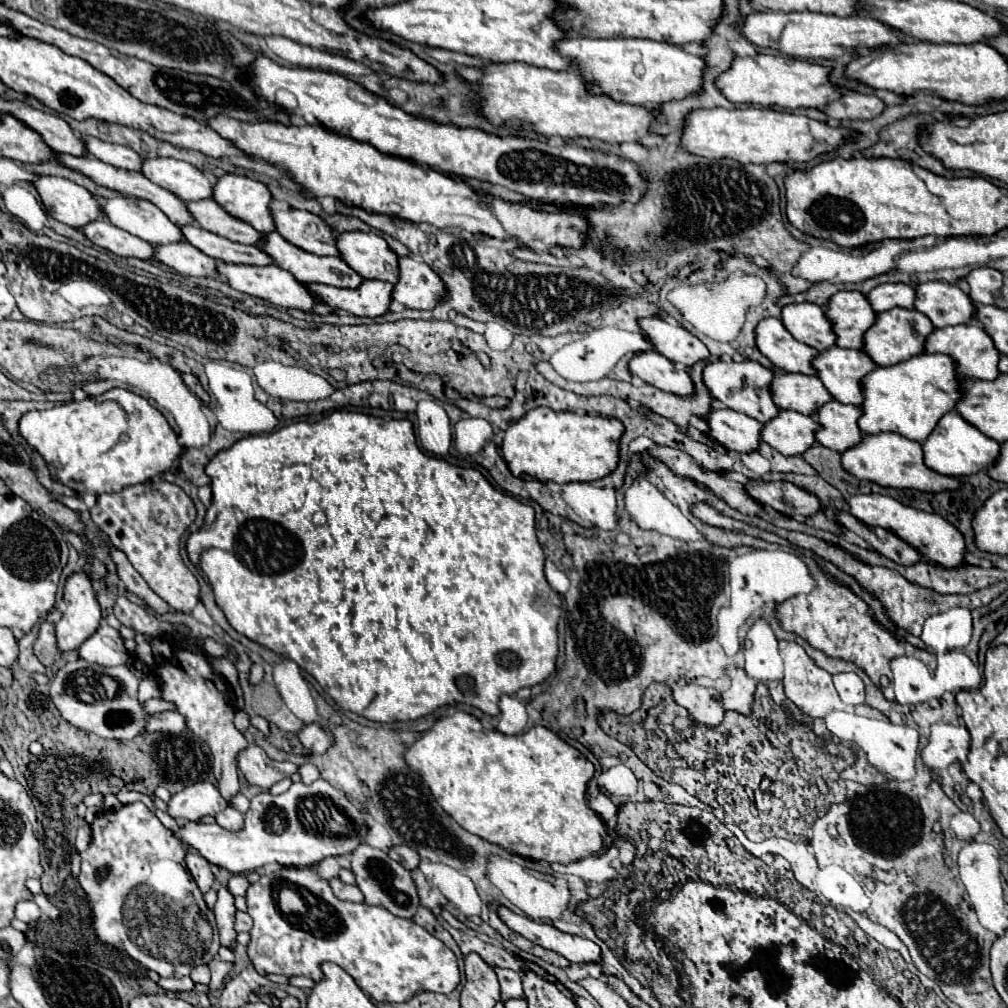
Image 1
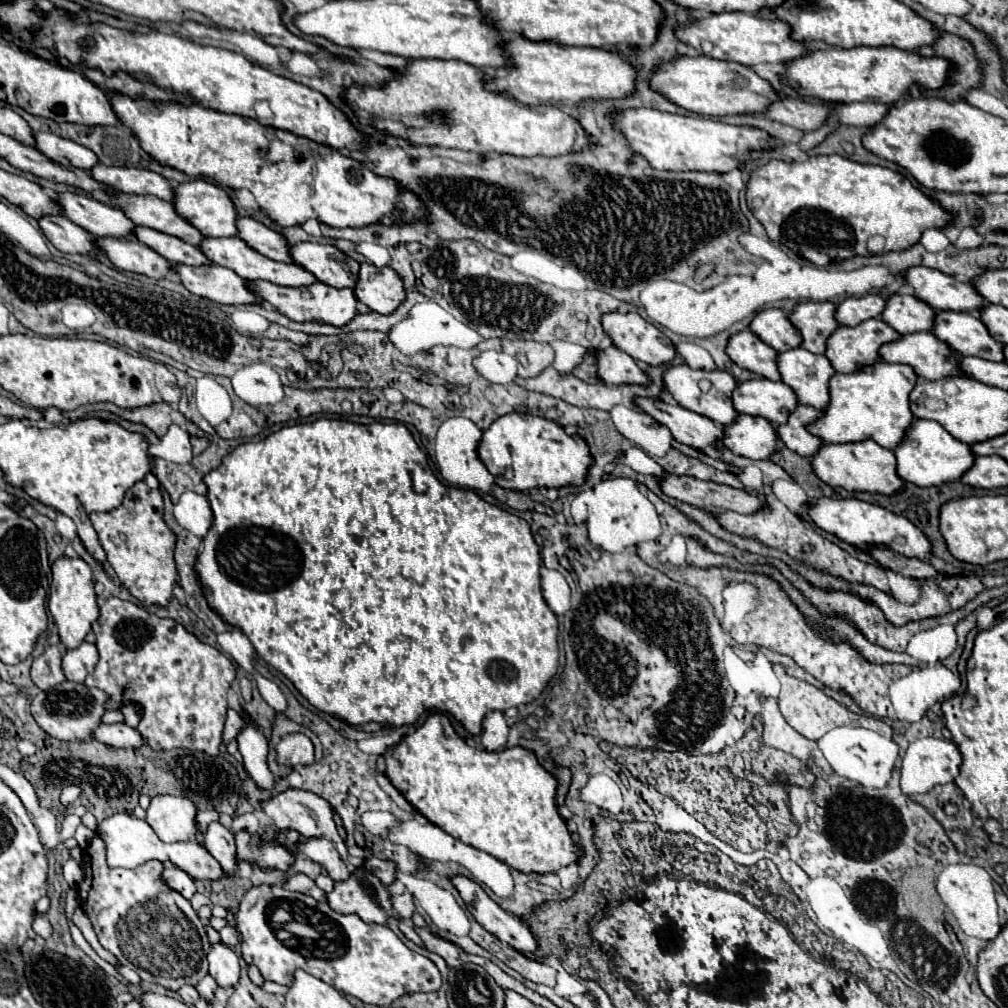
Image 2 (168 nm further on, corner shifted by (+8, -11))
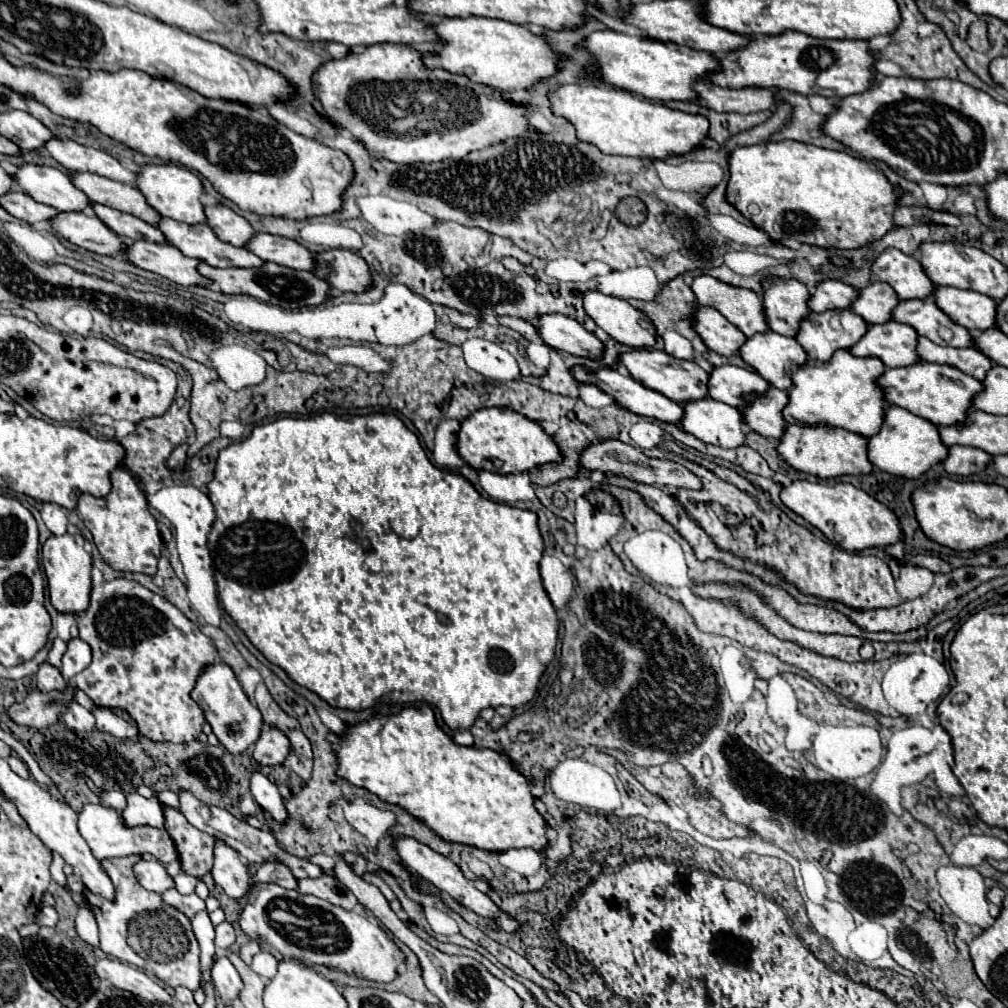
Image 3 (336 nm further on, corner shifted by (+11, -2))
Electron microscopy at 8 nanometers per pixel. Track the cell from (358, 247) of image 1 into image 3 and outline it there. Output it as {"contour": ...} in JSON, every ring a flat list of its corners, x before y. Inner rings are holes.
{"contour":[[254,233,252,239,244,245,244,249,260,257,262,261,272,261,282,267,312,271,312,253,292,239,284,239,270,233]]}

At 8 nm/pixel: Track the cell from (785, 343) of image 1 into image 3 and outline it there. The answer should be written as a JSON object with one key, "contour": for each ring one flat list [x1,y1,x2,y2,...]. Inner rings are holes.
{"contour":[[696,305,696,311,692,313,692,327,696,327,696,333,710,351,726,357,734,355,746,339,742,331,732,327,728,319,710,307]]}

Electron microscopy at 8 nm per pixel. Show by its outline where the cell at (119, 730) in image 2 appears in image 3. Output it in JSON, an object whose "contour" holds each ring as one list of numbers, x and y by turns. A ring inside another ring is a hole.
{"contour":[[68,703,68,711,60,715,60,721,66,723,66,727,74,731,94,731,94,717,86,707,80,707,78,703]]}

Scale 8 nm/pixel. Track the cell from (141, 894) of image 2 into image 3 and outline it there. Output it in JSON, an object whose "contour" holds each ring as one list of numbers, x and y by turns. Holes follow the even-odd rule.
{"contour":[[132,855,130,859,104,859,102,867,110,875,114,887,116,887,116,901,104,901,102,897,86,895,88,905,92,907,94,915,98,917,98,929,100,929,100,949,116,957,124,963,136,965,138,969,146,971,148,975,154,975,164,985,170,987,188,987,190,991,196,991,200,987,200,969,198,969,198,943,190,929,190,919,176,911,174,907,166,905,158,893,144,891,140,883,136,881,132,873,132,865,138,861,138,855]]}

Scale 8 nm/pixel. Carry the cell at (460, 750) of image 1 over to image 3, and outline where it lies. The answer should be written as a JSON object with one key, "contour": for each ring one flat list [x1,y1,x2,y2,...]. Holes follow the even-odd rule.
{"contour":[[424,703,422,705,410,705,410,707,404,707,402,711,398,711,396,715,374,715,374,717,362,721,362,723,346,725,346,731,338,735,338,741,340,741,340,747,336,749,336,759,338,759,338,771,336,771,336,775,340,775,342,779,350,781,356,787,362,787,362,789,378,795,384,803,398,805,398,807,406,809,412,817,416,817,418,821,422,821,426,827,430,827,438,837,442,837,448,843,462,843,462,845,470,845,470,847,476,847,476,849,482,849,482,851,498,851,498,853,508,851,508,849,520,849,520,847,532,847,532,849,542,851,548,845,548,841,546,841,546,821,544,821,544,817,532,805,534,803,534,797,530,793,528,779,510,765,510,759,504,753,496,753,492,749,458,747,436,725,436,717,434,717,434,711,430,709,430,705,424,705]]}

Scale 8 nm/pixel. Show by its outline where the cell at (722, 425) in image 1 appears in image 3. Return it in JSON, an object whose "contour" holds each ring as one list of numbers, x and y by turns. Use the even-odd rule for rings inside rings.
{"contour":[[576,365,572,367,572,377,578,379,580,383,590,383,590,385,596,385,598,389,602,389,604,393,608,393,610,397,614,397,614,401,628,409,630,413,636,413,636,415,644,415,644,417,654,417,654,419,660,419,660,421,666,421,666,423,678,423,682,419,682,407,678,403,674,403,672,399,644,387,640,381,632,379,630,375,622,373,622,371,614,371,614,369,608,369,608,367,602,367,598,371,590,371,588,367,582,367,582,365]]}

